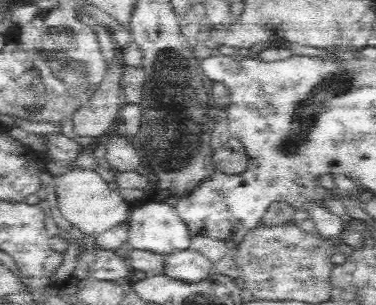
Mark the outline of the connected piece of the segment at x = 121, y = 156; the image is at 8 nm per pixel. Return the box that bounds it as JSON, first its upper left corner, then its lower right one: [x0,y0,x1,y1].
[106,131,142,171]

